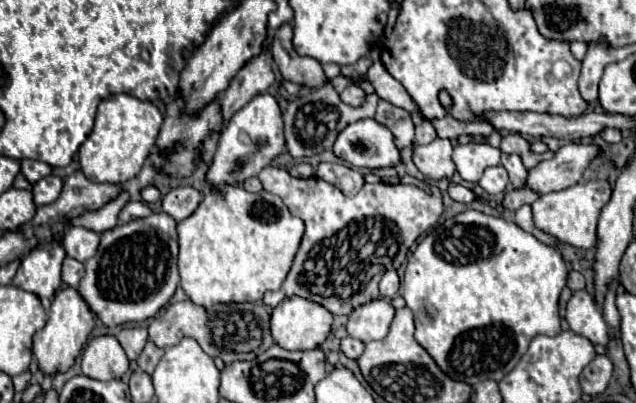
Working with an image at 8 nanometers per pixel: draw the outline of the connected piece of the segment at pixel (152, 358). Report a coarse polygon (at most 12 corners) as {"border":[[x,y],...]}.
{"border":[[148,341],[138,357],[138,367],[152,373],[164,349]]}

